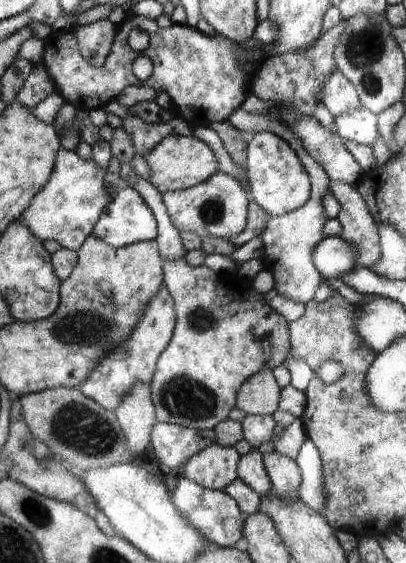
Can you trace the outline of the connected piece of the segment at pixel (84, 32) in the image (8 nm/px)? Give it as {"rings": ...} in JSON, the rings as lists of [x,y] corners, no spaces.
{"rings":[[[108,18],[89,25],[74,27],[71,36],[76,39],[81,56],[95,67],[103,66],[109,55],[117,32],[117,26]]]}

